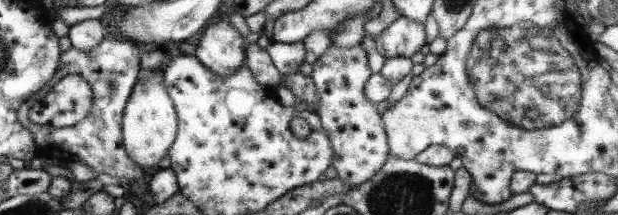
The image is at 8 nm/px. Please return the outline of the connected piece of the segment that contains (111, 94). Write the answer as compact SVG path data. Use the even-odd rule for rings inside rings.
M105 33L101 40L87 52L81 52L72 47L60 52L57 72L40 89L30 95L16 111L18 124L30 132L34 146L38 148L38 151L46 153L47 161L58 164L80 161L90 167L96 176L102 173L114 177L118 186L130 186L134 182L141 183L141 185L145 183L147 177L142 169L126 155L121 137L124 106L126 106L132 86L140 77L141 70L138 61L141 51L142 49L138 45L127 40L126 37ZM68 74L79 74L90 87L92 106L90 106L90 111L86 113L86 117L72 127L54 128L30 123L28 121L30 106L45 97L46 93L51 91L52 86Z

